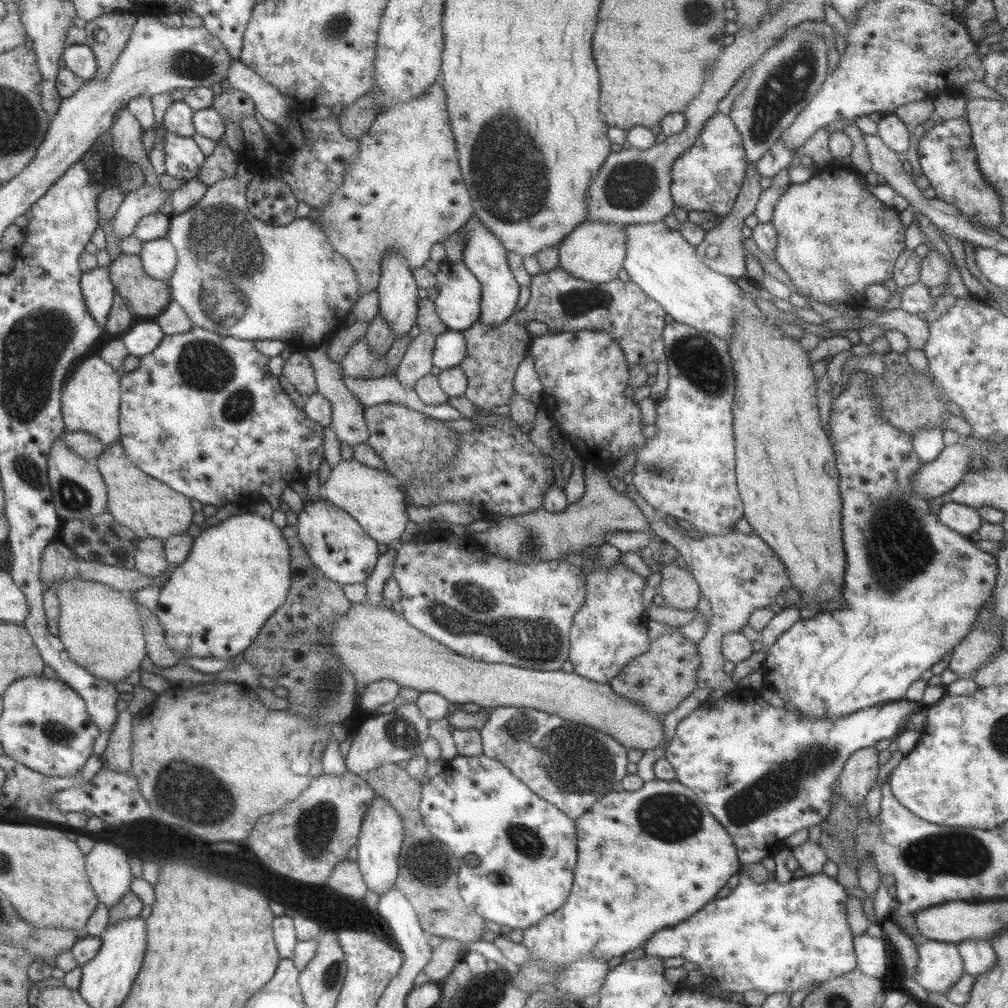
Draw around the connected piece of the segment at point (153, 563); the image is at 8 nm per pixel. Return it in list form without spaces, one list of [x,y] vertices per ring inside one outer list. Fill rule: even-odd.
[[[152,537],[139,539],[133,558],[133,569],[147,578],[159,576],[168,565],[163,552],[163,542]]]

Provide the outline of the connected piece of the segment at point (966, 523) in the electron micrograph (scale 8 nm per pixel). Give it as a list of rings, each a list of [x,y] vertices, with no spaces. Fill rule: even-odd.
[[[953,501],[943,503],[936,512],[937,521],[947,528],[962,534],[970,535],[981,526],[982,520],[976,509]]]

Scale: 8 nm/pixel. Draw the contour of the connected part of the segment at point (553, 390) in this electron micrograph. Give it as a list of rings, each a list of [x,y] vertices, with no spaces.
[[[577,330],[558,334],[546,333],[542,336],[531,337],[529,342],[530,345],[528,351],[531,357],[533,357],[533,367],[535,367],[535,372],[541,381],[544,393],[543,403],[541,406],[553,424],[558,428],[563,441],[567,441],[570,444],[570,446],[575,450],[576,455],[583,460],[585,464],[591,463],[600,469],[610,469],[614,466],[611,464],[611,461],[620,462],[621,458],[624,457],[628,451],[633,450],[636,452],[639,447],[643,447],[643,443],[645,443],[645,439],[647,438],[645,438],[641,433],[641,429],[645,425],[642,422],[642,414],[638,408],[638,404],[632,402],[631,399],[628,399],[627,396],[623,395],[623,390],[625,390],[629,384],[629,366],[625,361],[623,350],[621,350],[619,345],[617,345],[607,334],[599,333],[595,330]]]

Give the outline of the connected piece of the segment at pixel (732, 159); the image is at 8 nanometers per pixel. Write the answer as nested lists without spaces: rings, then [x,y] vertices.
[[[715,111],[703,125],[693,144],[671,164],[670,195],[673,205],[689,210],[706,211],[722,219],[732,208],[745,178],[745,150],[741,134],[727,114]]]

